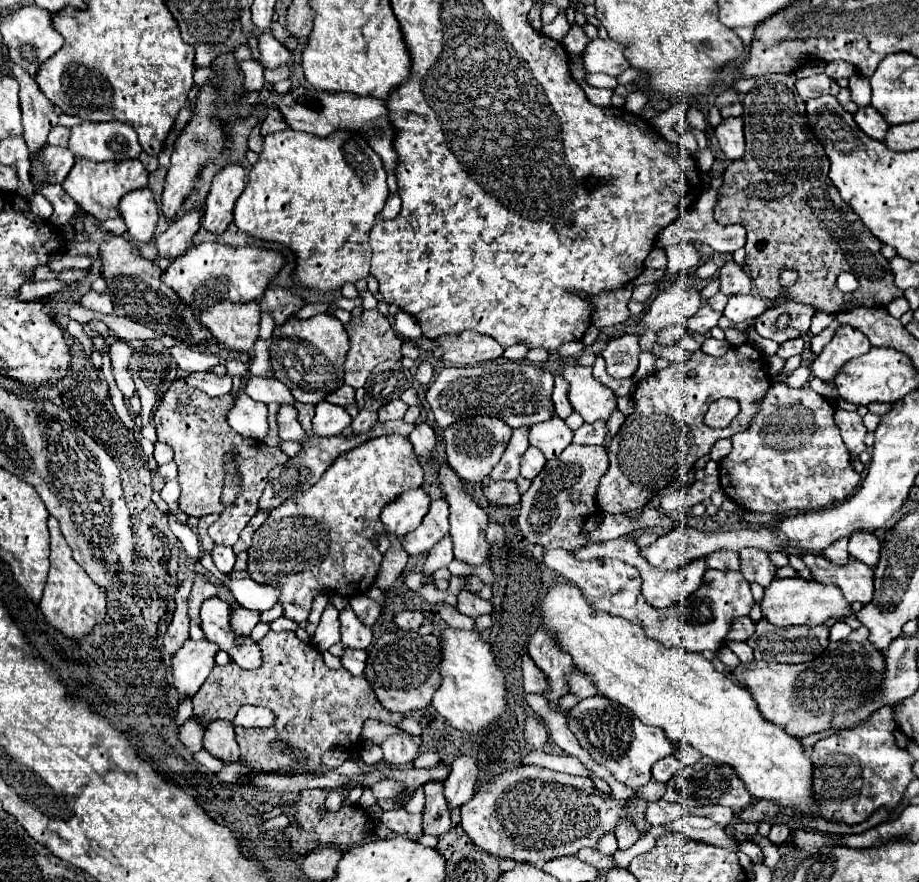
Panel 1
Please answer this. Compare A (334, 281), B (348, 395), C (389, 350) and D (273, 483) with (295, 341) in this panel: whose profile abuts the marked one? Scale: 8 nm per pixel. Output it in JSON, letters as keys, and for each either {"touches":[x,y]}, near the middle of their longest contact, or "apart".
{"A":"apart","B":{"touches":[333,390]},"C":{"touches":[346,352]},"D":{"touches":[306,402]}}

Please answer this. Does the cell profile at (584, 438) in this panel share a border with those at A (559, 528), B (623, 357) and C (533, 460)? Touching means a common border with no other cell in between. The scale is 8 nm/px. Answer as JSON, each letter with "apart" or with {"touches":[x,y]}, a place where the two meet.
{"A":{"touches":[587,445]},"B":"apart","C":"apart"}

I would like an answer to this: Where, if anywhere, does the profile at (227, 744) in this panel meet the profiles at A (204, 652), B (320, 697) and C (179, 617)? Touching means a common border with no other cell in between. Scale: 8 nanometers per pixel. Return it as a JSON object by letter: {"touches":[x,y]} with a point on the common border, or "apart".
{"A":"apart","B":{"touches":[237,743]},"C":"apart"}

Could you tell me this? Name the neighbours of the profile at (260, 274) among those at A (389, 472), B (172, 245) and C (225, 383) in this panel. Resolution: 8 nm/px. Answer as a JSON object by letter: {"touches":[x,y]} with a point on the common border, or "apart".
{"A":"apart","B":{"touches":[184,253]},"C":"apart"}

